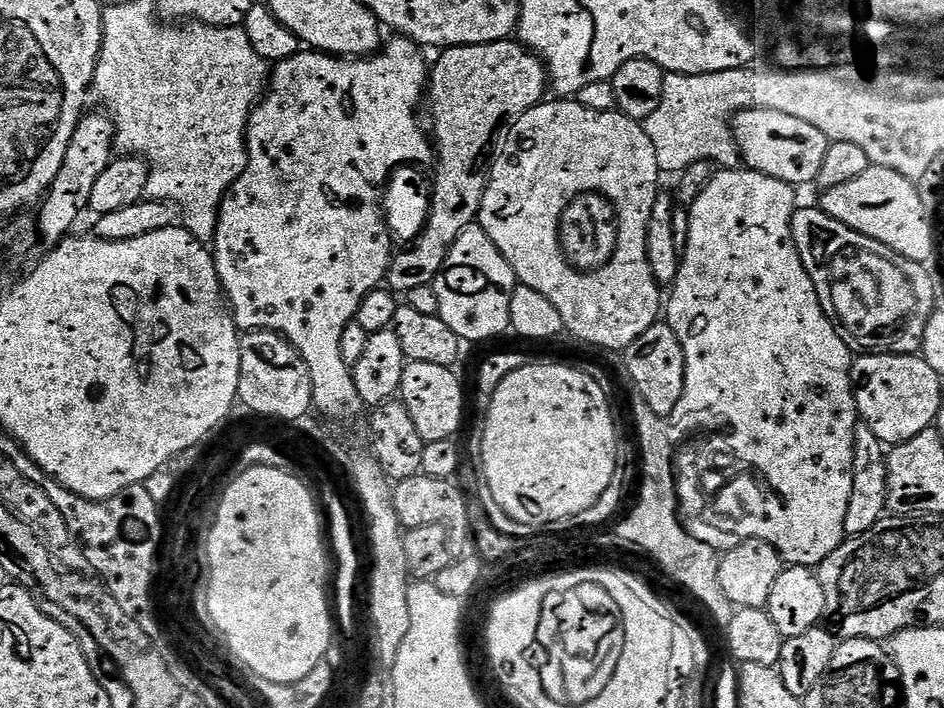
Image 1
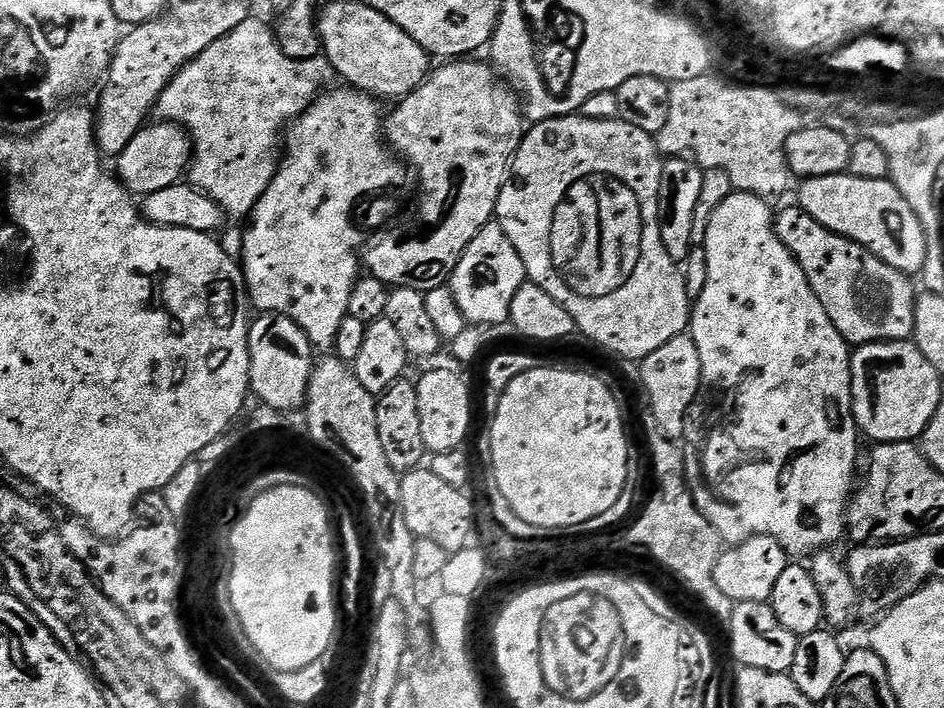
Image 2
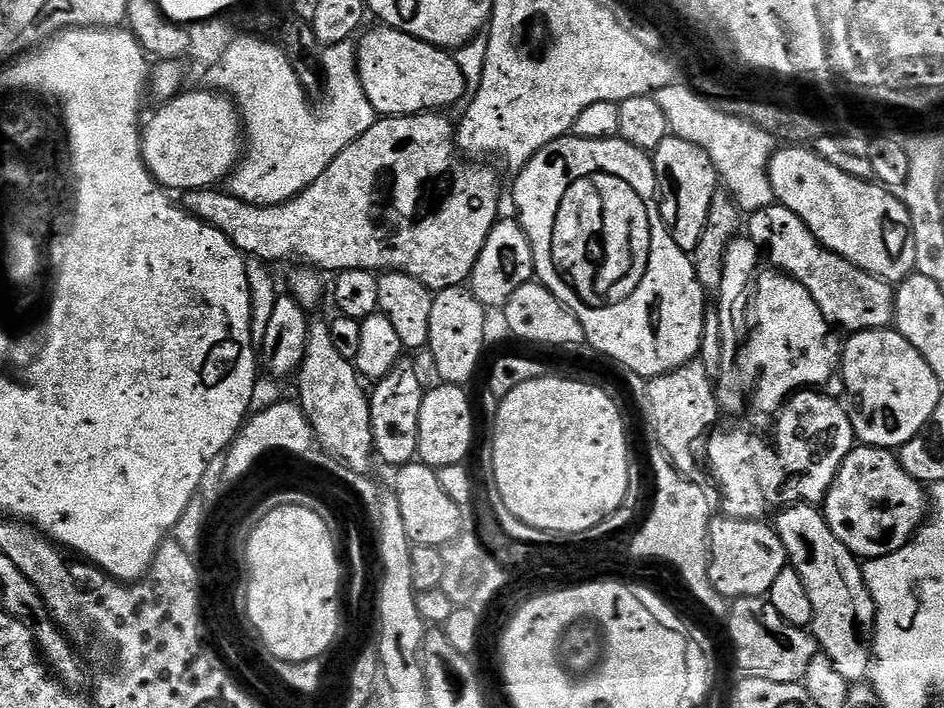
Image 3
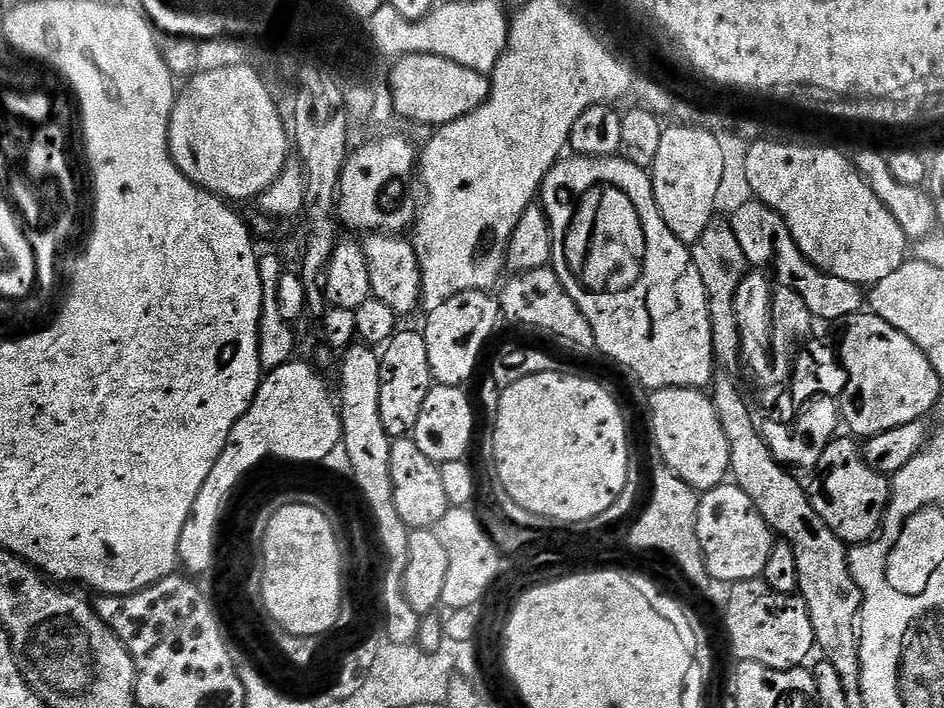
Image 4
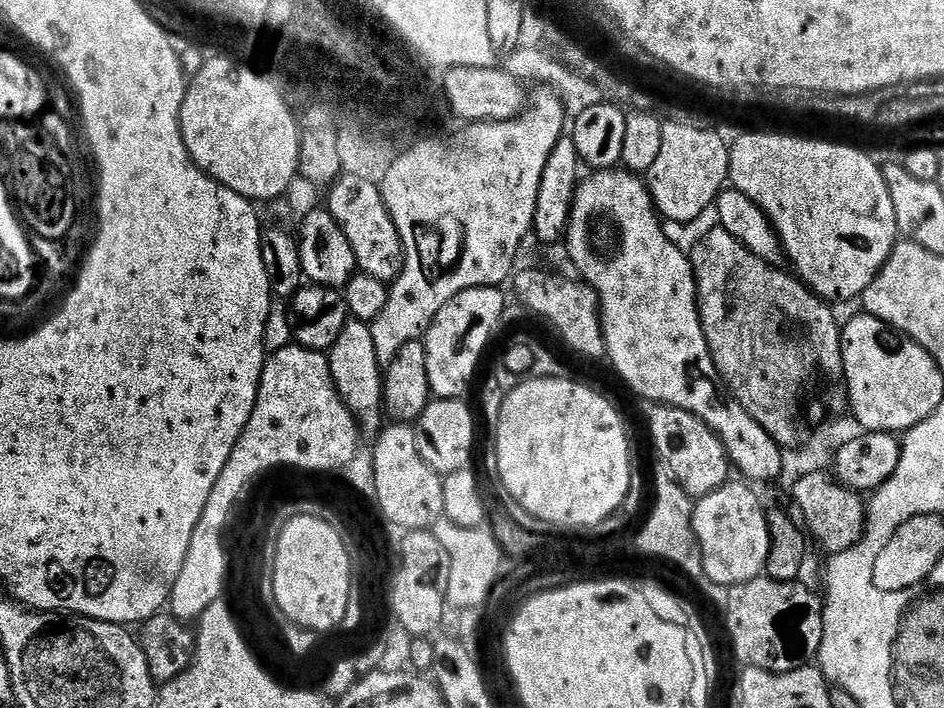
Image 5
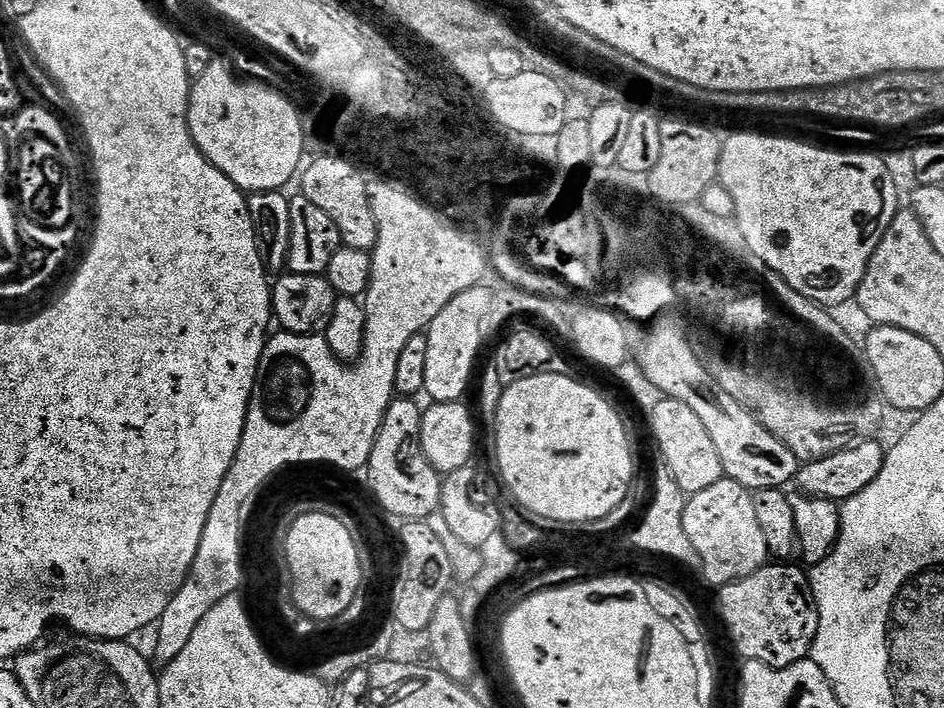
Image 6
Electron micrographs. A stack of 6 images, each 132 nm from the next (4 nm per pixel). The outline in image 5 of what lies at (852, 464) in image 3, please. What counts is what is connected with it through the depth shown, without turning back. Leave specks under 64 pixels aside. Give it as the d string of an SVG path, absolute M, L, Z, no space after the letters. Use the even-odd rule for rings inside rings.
M827 471L809 474L792 488L790 497L796 503L795 511L806 529L807 535L811 537L814 544L814 539L816 539L817 546L822 551L828 552L829 557L850 550L850 546L854 546L864 536L865 501L862 499L861 493L851 492L849 488L842 486L835 475L829 474Z

